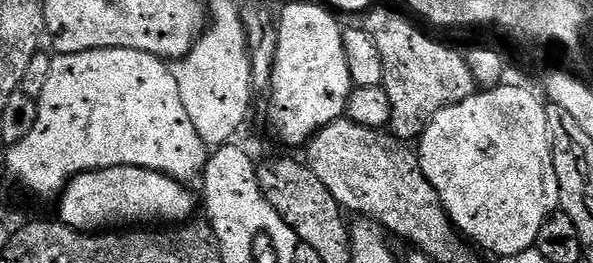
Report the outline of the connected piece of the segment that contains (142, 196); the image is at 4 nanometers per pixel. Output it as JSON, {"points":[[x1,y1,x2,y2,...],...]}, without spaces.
{"points":[[134,166,99,168,83,172,68,182,60,200,58,219,61,224,79,232,99,233,117,226,152,226,155,220,169,220,169,225,193,219,192,211,198,208,198,200,192,197,187,183,175,180,161,172]]}

